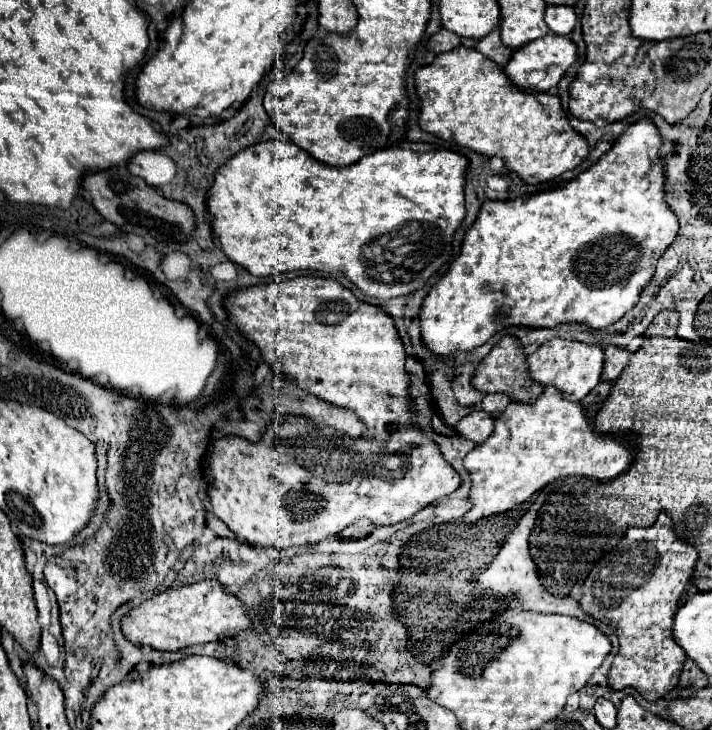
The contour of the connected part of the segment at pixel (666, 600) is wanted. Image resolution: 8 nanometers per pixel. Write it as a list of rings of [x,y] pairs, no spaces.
[[[660,512],[652,526],[628,528],[620,542],[590,570],[584,580],[580,606],[594,618],[608,622],[618,634],[620,652],[608,674],[608,684],[614,690],[632,686],[646,700],[654,702],[664,698],[678,684],[686,652],[672,636],[672,620],[676,602],[694,576],[696,560],[696,548],[678,538],[672,518]]]

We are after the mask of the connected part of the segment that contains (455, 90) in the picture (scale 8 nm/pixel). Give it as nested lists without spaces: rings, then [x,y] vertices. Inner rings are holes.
[[[458,46],[456,50],[438,54],[432,64],[416,70],[414,78],[416,78],[416,88],[422,100],[420,104],[422,130],[442,140],[454,140],[484,156],[500,156],[506,168],[518,174],[528,184],[540,184],[568,170],[574,170],[590,154],[588,140],[570,126],[568,116],[562,108],[560,96],[548,94],[548,92],[520,90],[518,86],[512,84],[512,80],[508,78],[502,66],[498,66],[494,60],[480,54],[476,48]]]

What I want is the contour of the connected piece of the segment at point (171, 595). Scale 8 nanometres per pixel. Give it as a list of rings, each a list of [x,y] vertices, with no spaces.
[[[202,580],[196,584],[186,584],[182,588],[170,588],[146,600],[122,620],[122,630],[126,638],[134,644],[176,652],[192,644],[226,640],[250,628],[252,618],[246,610],[248,608],[244,606],[244,602],[238,600],[234,594],[226,592],[220,582]]]

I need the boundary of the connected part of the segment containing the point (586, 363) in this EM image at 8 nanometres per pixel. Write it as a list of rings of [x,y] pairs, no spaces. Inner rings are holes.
[[[552,338],[528,356],[530,376],[542,386],[556,386],[570,400],[582,400],[602,378],[604,372],[604,348],[598,344],[586,344],[578,340]]]

